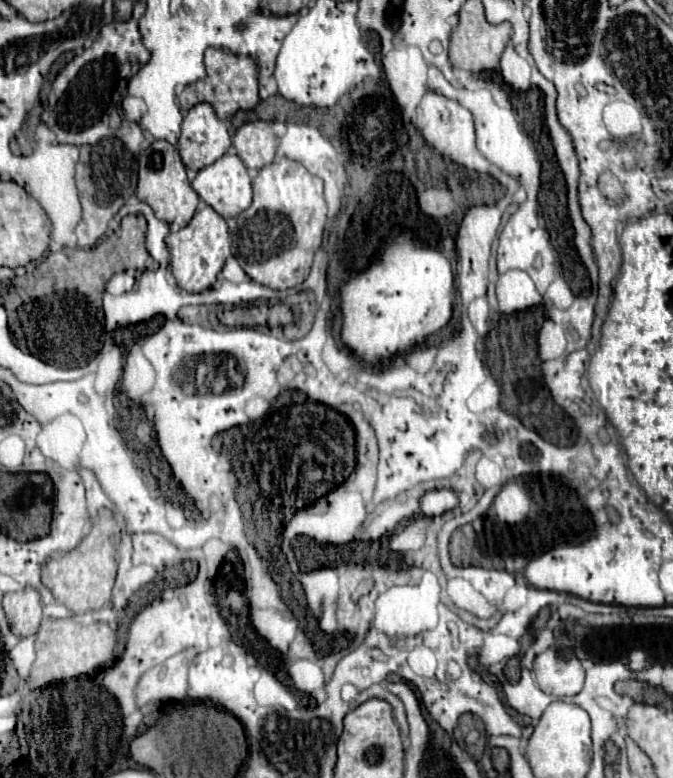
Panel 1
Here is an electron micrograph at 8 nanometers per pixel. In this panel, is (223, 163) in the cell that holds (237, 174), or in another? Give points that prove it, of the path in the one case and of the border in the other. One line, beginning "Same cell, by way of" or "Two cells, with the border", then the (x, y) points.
Same cell, by way of (231, 169)

